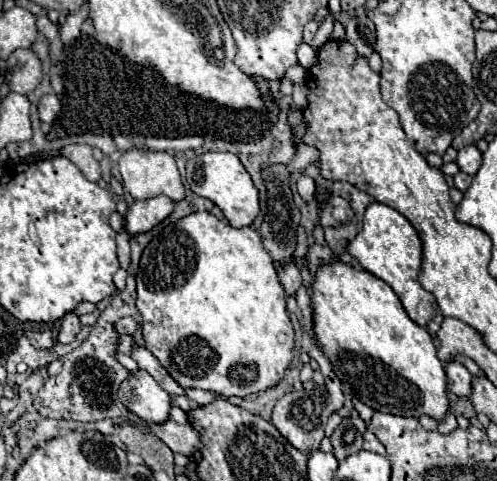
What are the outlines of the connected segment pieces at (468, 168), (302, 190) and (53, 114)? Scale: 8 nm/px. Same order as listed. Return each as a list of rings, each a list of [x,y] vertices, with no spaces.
[[[463,146],[459,150],[459,158],[457,164],[463,172],[467,174],[475,174],[481,168],[481,152],[477,146]]]
[[[301,176],[301,178],[297,180],[297,192],[299,192],[305,200],[313,198],[313,196],[315,196],[315,180],[309,178],[309,176]]]
[[[47,94],[41,98],[39,106],[37,106],[37,112],[41,122],[53,124],[59,116],[59,110],[61,110],[61,102],[55,94]]]

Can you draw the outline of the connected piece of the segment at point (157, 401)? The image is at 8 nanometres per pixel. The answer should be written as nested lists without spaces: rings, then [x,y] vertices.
[[[133,372],[129,380],[121,382],[119,392],[127,410],[137,414],[141,420],[153,424],[163,424],[169,420],[173,396],[167,394],[149,372]]]

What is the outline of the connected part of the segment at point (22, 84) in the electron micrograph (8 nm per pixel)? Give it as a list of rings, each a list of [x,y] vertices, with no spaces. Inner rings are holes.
[[[19,48],[7,60],[7,68],[13,66],[17,68],[17,72],[13,74],[9,88],[19,94],[29,94],[31,90],[35,90],[43,78],[41,60],[37,58],[37,54],[31,48]]]

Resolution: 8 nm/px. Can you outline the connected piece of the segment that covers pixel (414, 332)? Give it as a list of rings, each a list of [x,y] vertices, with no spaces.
[[[333,262],[321,266],[317,278],[313,282],[313,334],[321,344],[323,352],[333,364],[339,380],[343,382],[343,392],[361,400],[363,404],[371,406],[377,412],[397,414],[397,416],[431,416],[435,420],[443,420],[449,412],[449,398],[447,398],[447,376],[441,360],[437,358],[437,348],[433,344],[431,334],[427,328],[415,324],[403,304],[399,302],[397,294],[391,290],[389,284],[375,278],[369,272],[361,272],[349,264]]]

